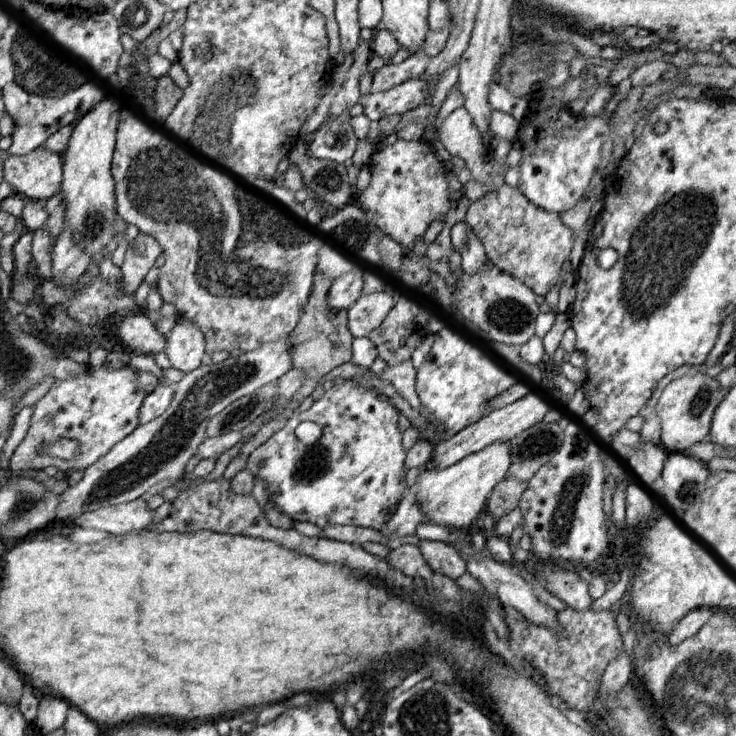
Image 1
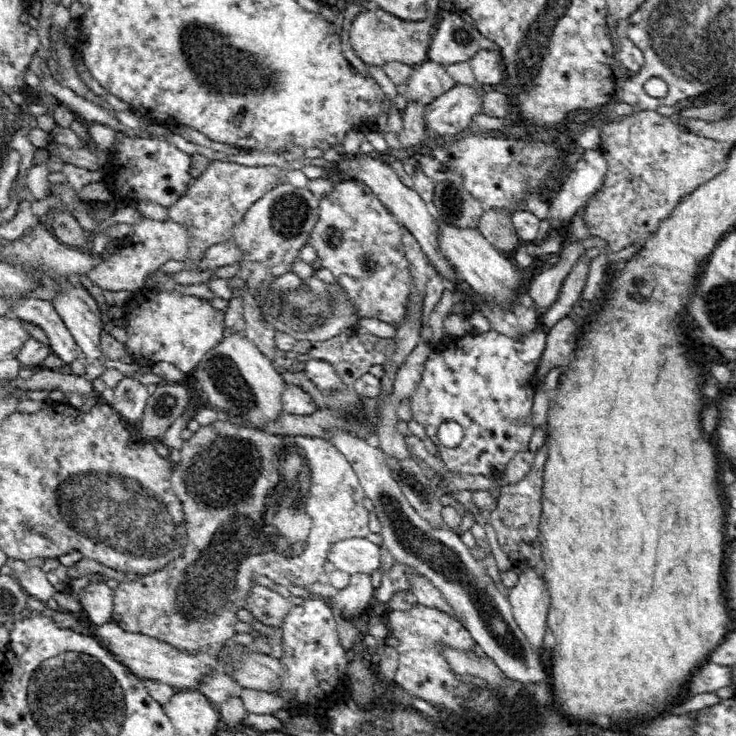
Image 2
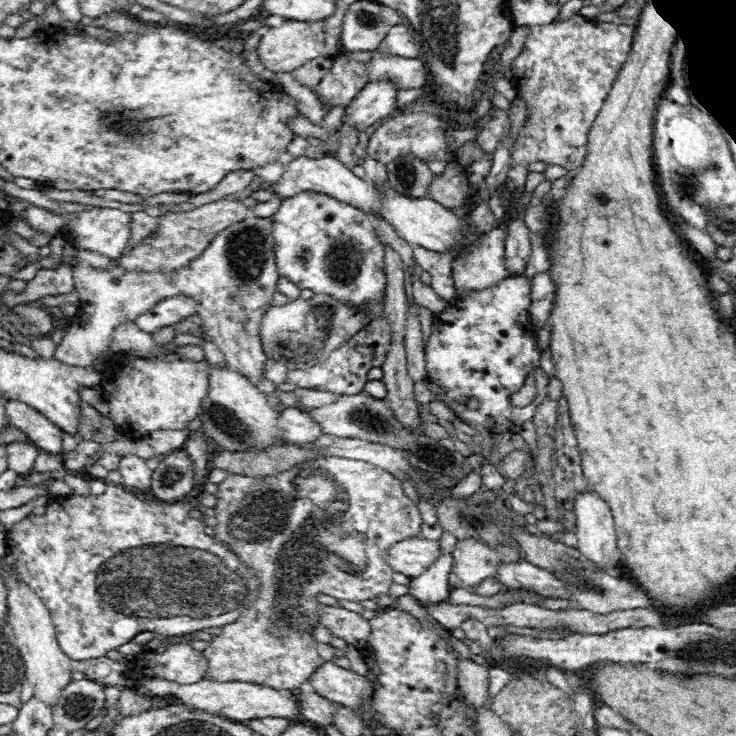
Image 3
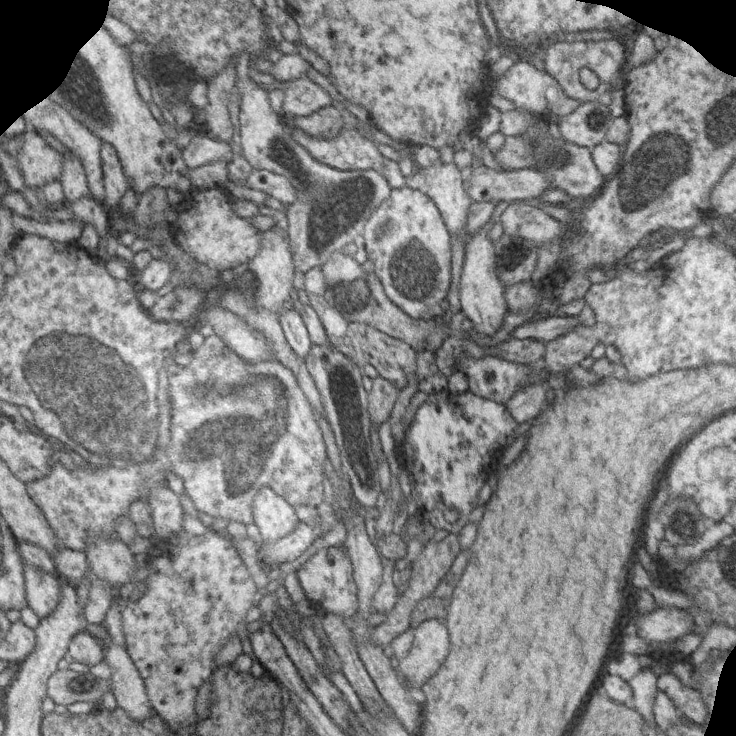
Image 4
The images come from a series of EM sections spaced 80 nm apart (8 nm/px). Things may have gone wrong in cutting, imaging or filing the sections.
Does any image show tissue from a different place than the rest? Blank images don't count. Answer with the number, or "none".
none

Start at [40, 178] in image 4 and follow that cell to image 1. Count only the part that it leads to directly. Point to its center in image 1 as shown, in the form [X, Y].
[406, 8]

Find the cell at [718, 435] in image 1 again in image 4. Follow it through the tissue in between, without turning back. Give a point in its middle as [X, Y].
[565, 61]

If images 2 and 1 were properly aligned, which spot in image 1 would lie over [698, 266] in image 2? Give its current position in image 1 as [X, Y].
[468, 693]

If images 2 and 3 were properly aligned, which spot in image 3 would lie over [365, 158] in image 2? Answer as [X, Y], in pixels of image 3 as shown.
[315, 164]

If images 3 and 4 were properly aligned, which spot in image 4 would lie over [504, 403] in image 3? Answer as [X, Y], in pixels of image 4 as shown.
[437, 502]

